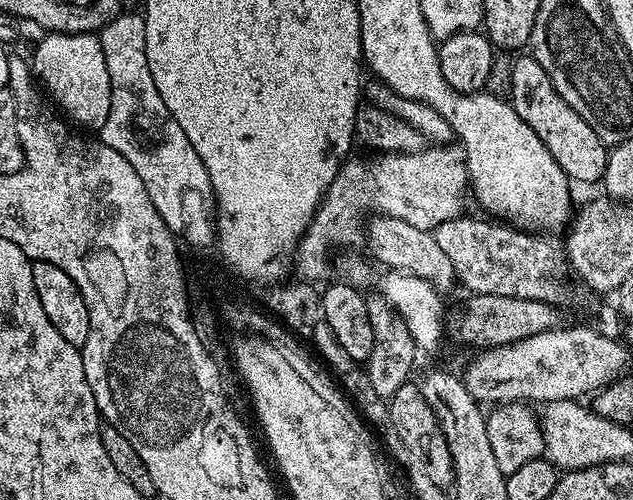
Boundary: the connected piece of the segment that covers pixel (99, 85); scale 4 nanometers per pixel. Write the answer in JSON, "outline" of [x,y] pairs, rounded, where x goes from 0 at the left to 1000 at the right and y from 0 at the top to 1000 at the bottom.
{"outline":[[[79,64],[55,98],[49,134],[57,156],[77,178],[76,188],[106,222],[117,246],[158,258],[174,232],[177,166],[169,142],[160,80],[152,68],[93,68]]]}

